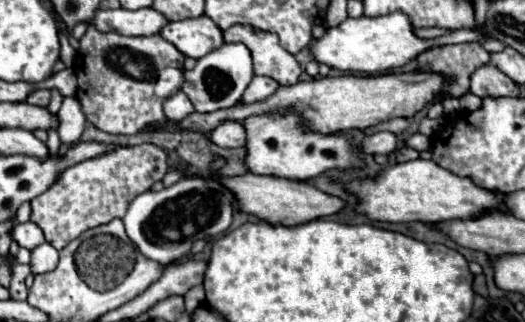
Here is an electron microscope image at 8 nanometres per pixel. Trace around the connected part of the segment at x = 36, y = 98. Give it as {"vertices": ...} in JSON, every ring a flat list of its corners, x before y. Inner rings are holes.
{"vertices":[[36,89,30,93,30,103,38,107,48,107,50,103,50,91,48,89]]}

